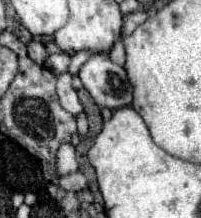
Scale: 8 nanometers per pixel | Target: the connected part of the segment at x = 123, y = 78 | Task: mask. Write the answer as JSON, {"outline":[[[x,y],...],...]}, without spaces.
{"outline":[[[91,55],[81,67],[79,77],[101,109],[109,107],[115,111],[133,103],[133,87],[127,79],[127,71],[115,65],[107,55]]]}

